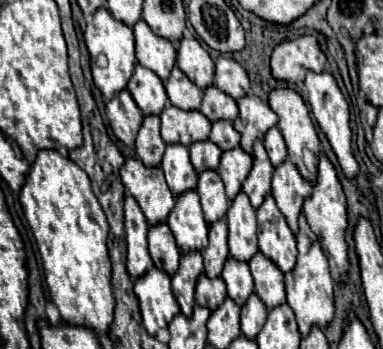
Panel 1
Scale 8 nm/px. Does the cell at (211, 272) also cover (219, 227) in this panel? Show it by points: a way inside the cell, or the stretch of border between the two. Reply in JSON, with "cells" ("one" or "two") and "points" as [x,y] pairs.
{"cells":"one","points":[[221,257]]}

